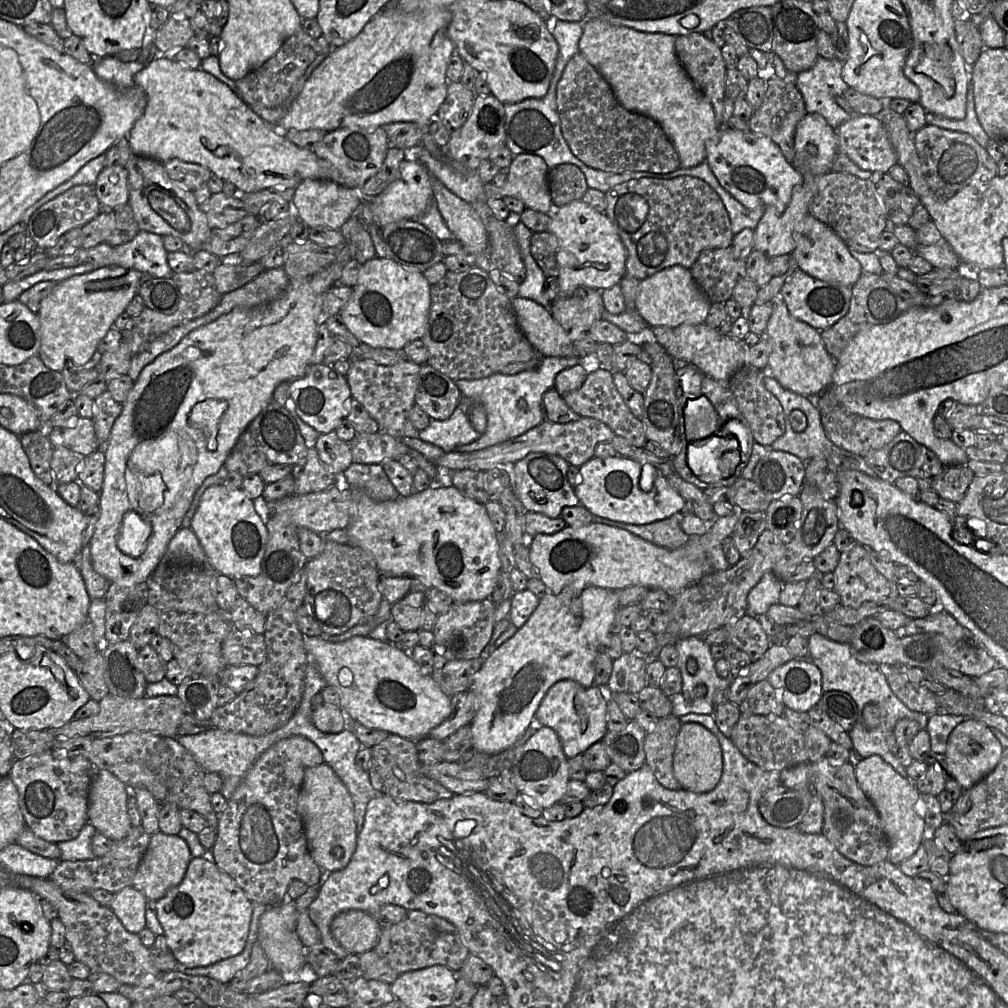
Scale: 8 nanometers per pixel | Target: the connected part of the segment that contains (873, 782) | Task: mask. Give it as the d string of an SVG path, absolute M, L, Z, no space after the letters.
M878 755L863 758L855 766L857 783L878 811L882 828L889 843L888 860L899 865L912 856L924 840L926 823L920 792L914 782L897 773Z

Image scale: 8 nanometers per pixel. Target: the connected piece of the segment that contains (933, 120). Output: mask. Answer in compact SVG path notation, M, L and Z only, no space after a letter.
M966 63L968 74L968 92L966 102L966 116L962 120L953 120L930 112L926 113L926 123L946 130L967 133L982 147L986 148L990 137L981 126L975 111L975 100L971 84L971 65Z

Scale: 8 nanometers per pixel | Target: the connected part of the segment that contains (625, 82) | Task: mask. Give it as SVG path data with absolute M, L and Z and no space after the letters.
M588 17L583 23L579 52L602 75L625 109L656 121L675 147L681 168L706 160L706 142L720 132L711 103L695 86L675 52L676 37L640 32Z

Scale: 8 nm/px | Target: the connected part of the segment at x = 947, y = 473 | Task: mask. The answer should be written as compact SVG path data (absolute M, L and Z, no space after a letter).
M966 465L944 466L941 473L932 477L932 489L939 495L940 498L959 503L965 496L969 484L975 474Z

